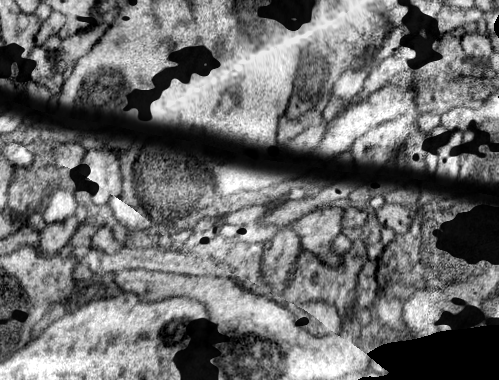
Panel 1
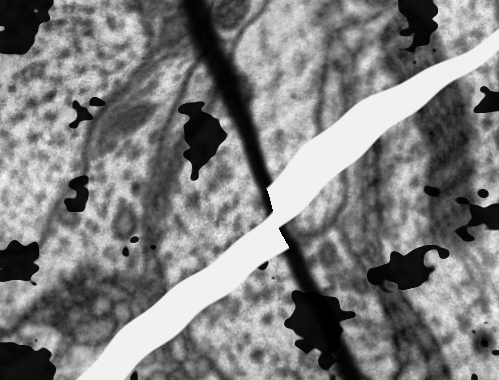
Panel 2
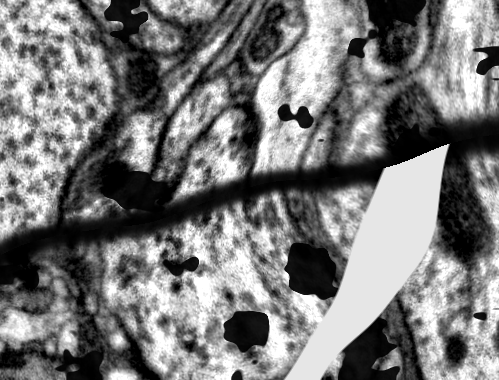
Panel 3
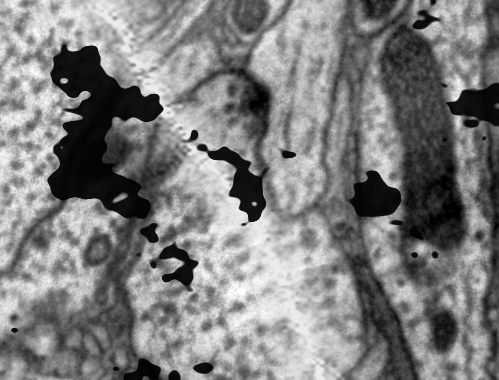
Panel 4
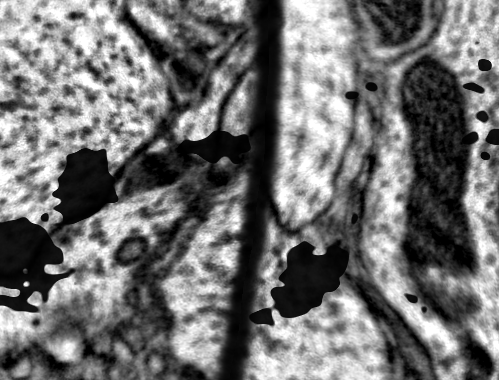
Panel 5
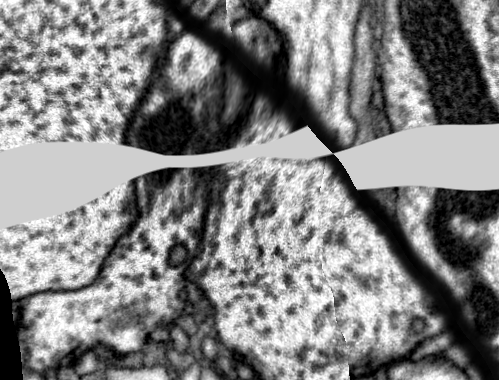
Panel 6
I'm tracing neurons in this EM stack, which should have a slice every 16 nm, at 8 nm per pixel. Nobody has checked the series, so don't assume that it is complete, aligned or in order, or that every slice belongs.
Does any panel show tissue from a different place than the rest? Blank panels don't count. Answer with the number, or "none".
1

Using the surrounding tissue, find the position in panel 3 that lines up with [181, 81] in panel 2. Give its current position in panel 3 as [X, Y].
[155, 144]

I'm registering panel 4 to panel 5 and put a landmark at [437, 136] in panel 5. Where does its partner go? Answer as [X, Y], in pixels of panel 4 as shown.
[418, 107]

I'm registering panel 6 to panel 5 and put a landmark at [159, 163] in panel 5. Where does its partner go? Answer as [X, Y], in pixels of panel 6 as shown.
[162, 130]

